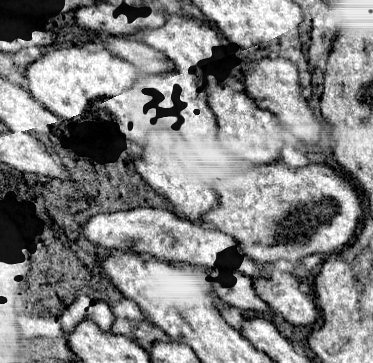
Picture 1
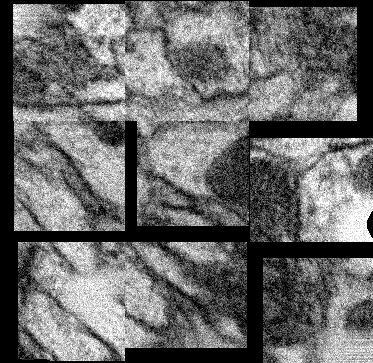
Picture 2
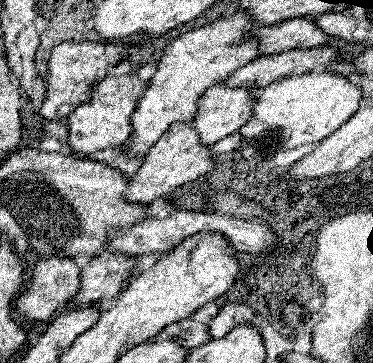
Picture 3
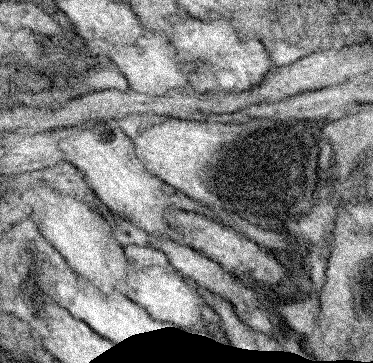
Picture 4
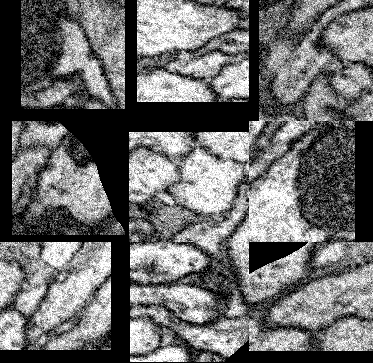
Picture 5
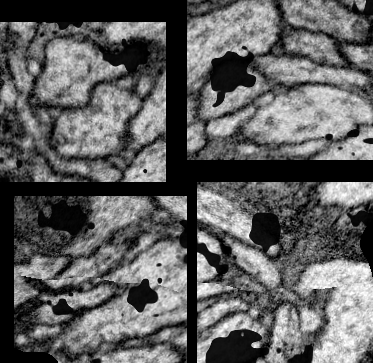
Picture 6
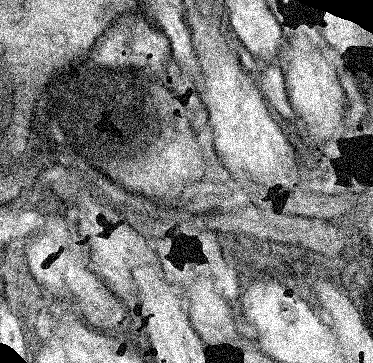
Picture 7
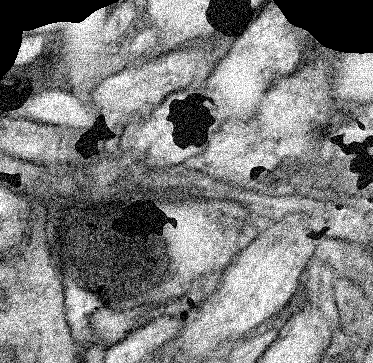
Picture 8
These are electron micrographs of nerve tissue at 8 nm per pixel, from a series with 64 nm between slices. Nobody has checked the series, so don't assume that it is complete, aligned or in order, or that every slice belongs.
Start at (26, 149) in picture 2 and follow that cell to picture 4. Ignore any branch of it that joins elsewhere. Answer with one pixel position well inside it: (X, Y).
(62, 177)

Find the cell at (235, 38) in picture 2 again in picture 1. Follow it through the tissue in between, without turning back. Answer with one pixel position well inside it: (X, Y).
(248, 133)

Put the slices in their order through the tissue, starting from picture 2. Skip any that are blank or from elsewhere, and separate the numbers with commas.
2, 4, 5, 8, 7, 6, 3, 1

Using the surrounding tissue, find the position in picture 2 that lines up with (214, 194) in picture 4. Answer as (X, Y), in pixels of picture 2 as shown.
(218, 192)

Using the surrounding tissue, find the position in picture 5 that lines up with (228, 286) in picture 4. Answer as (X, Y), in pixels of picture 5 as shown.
(154, 298)

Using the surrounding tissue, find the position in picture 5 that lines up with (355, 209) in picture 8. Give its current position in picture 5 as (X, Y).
(294, 52)

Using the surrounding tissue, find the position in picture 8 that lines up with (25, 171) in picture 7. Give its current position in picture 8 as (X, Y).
(56, 166)

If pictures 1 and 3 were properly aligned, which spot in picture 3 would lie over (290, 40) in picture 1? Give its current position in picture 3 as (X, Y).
(53, 29)

